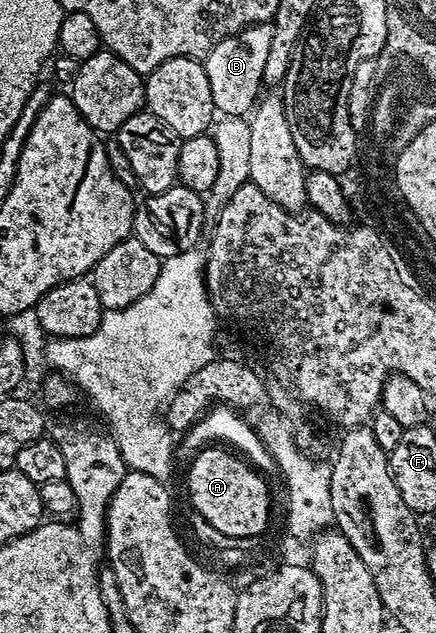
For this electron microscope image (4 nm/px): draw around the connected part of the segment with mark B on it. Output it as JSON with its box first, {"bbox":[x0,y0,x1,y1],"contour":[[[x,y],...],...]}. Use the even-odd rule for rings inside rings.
{"bbox":[203,23,272,117],"contour":[[[272,23],[253,24],[221,40],[203,57],[207,82],[211,82],[213,106],[222,117],[252,113],[258,99],[257,91],[263,88],[263,70],[267,66],[267,53],[271,50],[272,33]]]}

